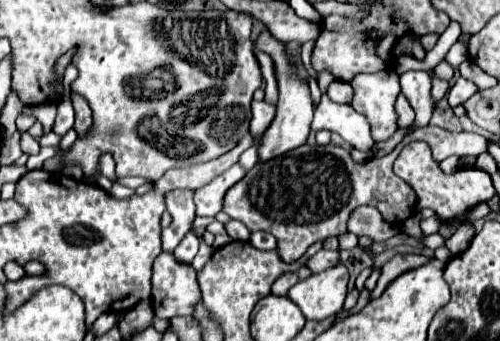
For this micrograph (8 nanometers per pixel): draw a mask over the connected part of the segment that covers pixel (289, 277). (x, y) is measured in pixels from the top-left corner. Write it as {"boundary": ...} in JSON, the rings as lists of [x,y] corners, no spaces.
{"boundary":[[[302,267],[302,269],[298,269],[298,271],[294,271],[294,273],[284,273],[282,277],[278,277],[278,279],[274,281],[272,293],[274,293],[274,295],[286,295],[292,285],[296,285],[298,281],[302,281],[302,279],[306,279],[306,277],[310,277],[310,275],[312,275],[312,273],[310,273],[308,267]]]}

